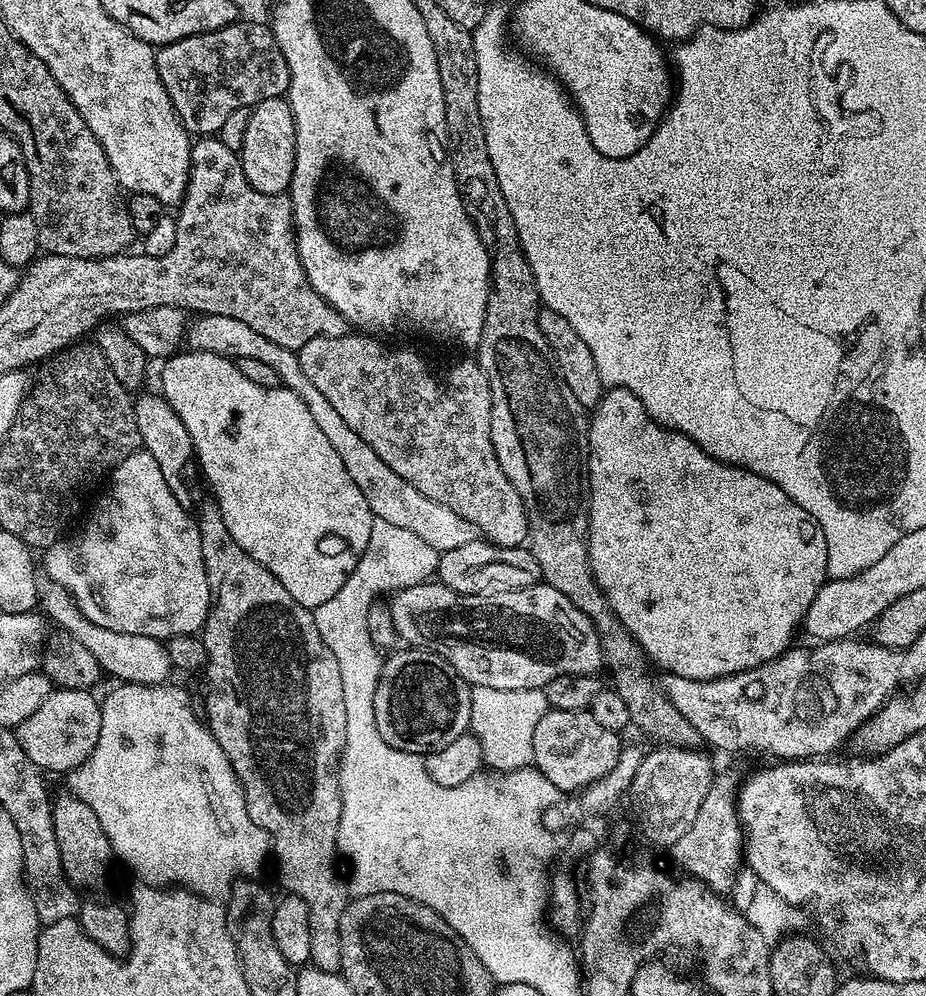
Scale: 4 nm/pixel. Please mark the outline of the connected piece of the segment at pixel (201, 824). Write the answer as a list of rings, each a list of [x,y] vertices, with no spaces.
[[[120,682],[115,686],[117,688],[108,697],[103,697],[100,705],[102,726],[98,734],[98,742],[92,753],[77,768],[73,768],[71,772],[67,773],[67,791],[82,802],[86,802],[86,806],[90,806],[90,810],[94,810],[94,814],[98,814],[98,822],[102,822],[102,830],[106,830],[106,838],[110,838],[112,843],[115,859],[119,863],[121,860],[126,867],[133,868],[140,875],[139,879],[143,883],[157,886],[179,886],[187,888],[190,892],[196,892],[200,896],[207,896],[209,900],[219,901],[236,883],[241,874],[255,873],[252,871],[263,862],[264,852],[266,856],[266,834],[253,822],[246,810],[240,780],[234,774],[222,746],[218,746],[218,742],[212,736],[212,731],[205,726],[201,719],[196,720],[196,712],[192,709],[192,700],[188,697],[186,689],[168,688],[167,683],[151,685]]]

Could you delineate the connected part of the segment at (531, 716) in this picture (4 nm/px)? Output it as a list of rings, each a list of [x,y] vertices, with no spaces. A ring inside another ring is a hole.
[[[494,686],[472,689],[471,731],[480,739],[484,764],[496,772],[517,772],[532,764],[534,726],[549,712],[543,688],[530,690],[494,690]]]

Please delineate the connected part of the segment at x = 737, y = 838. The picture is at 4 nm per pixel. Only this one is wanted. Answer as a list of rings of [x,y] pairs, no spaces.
[[[717,775],[709,786],[709,792],[695,815],[693,825],[670,848],[673,858],[685,868],[687,875],[699,880],[717,894],[724,894],[735,882],[736,873],[742,867],[744,856],[744,828],[736,810],[738,780],[732,776]]]

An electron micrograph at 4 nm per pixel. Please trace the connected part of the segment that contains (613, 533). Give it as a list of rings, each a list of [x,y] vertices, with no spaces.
[[[608,388],[588,421],[588,490],[588,557],[592,573],[622,626],[626,626],[628,633],[640,643],[644,655],[655,667],[657,664],[665,668],[665,673],[691,680],[716,680],[719,676],[732,676],[776,660],[793,647],[792,635],[803,625],[806,610],[810,610],[810,602],[814,602],[814,594],[818,594],[829,574],[826,538],[818,522],[802,510],[786,490],[748,468],[736,468],[733,464],[713,460],[686,434],[663,428],[648,413],[646,406],[642,406],[639,398],[625,388]]]

